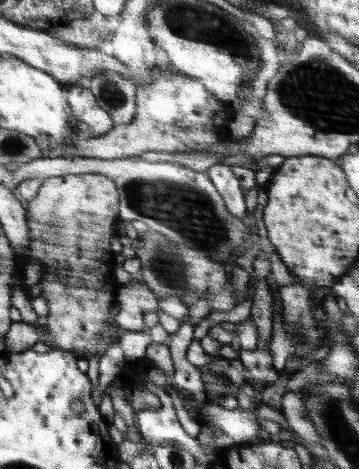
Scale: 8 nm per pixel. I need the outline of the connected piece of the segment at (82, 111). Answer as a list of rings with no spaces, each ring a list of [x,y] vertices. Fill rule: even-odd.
[[[73,84],[68,90],[68,105],[71,106],[75,118],[88,125],[93,137],[106,135],[115,128],[112,118],[98,106],[90,89]]]

